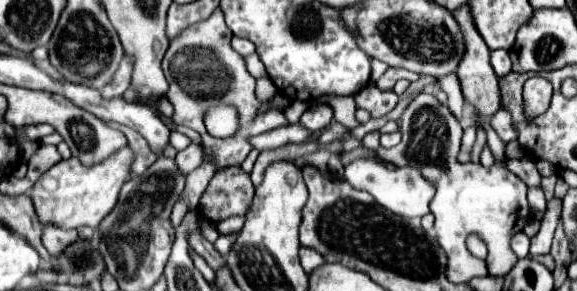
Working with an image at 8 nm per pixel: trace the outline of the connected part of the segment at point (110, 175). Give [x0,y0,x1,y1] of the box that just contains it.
[31,146,135,228]

